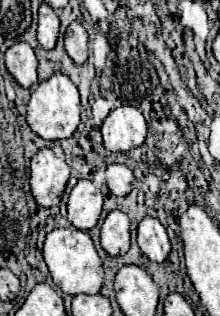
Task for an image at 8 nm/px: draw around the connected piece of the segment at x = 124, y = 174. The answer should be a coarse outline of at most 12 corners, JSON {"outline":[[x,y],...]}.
{"outline":[[120,163],[106,167],[106,183],[114,195],[128,195],[132,169]]}

